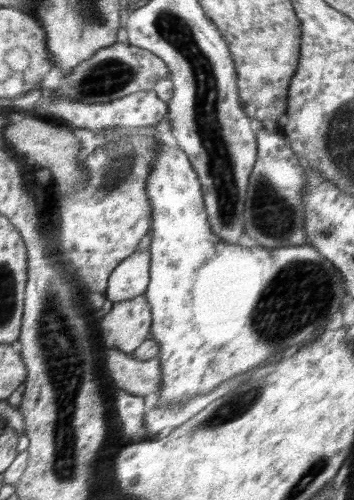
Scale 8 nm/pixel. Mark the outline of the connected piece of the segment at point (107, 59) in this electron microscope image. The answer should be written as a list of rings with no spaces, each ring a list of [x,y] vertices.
[[[116,42],[96,52],[89,60],[81,62],[77,68],[73,68],[60,80],[52,96],[83,103],[107,103],[132,93],[152,89],[159,80],[168,77],[170,72],[163,59],[156,54],[150,53],[141,46]]]

